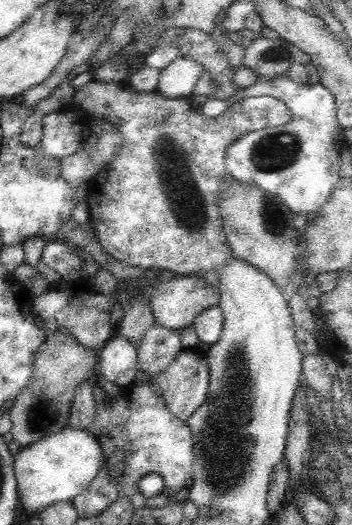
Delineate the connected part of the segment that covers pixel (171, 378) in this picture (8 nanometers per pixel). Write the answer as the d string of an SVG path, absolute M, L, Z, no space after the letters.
M185 347L161 374L149 382L159 386L161 396L173 415L179 420L186 421L207 398L209 386L207 354L197 351L195 348Z

